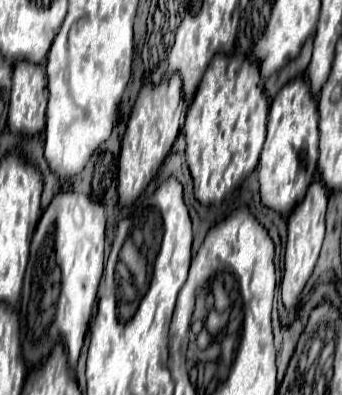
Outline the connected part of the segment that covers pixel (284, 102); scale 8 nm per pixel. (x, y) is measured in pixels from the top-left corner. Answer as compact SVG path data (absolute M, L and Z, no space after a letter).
M294 78L276 94L276 98L270 104L268 134L266 134L266 142L264 142L264 148L260 154L260 162L258 162L258 182L260 182L260 194L262 194L264 206L288 216L292 212L292 208L304 198L308 184L314 180L316 160L318 160L318 110L316 110L316 102L310 94L308 84L302 78Z

